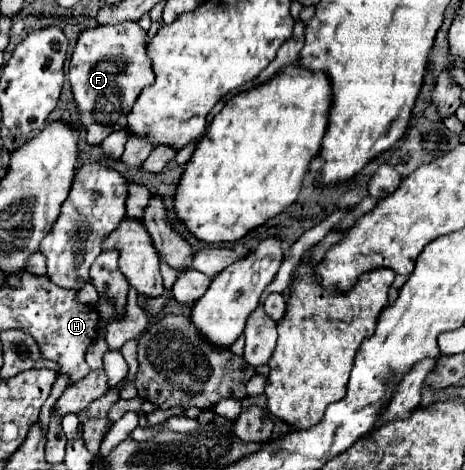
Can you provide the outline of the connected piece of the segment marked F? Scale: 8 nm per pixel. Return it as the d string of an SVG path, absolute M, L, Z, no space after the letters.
M121 22L115 26L97 26L91 30L81 32L77 46L71 56L69 64L69 82L73 88L73 96L79 108L79 120L87 130L87 142L89 144L101 144L111 132L123 130L127 126L127 116L141 94L145 86L149 86L155 80L151 70L151 60L147 56L147 32L137 22Z

